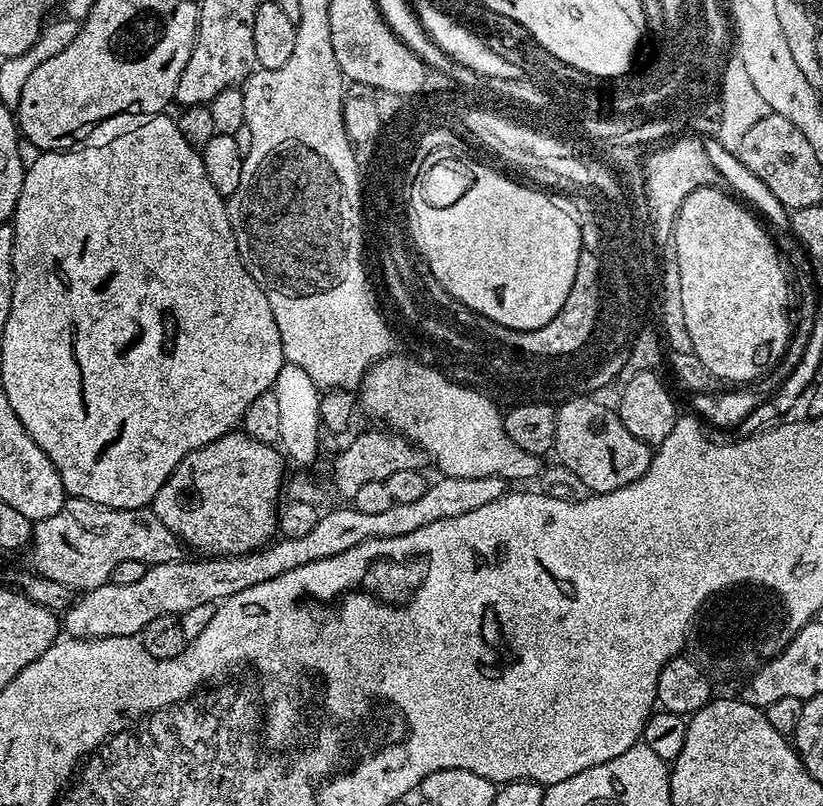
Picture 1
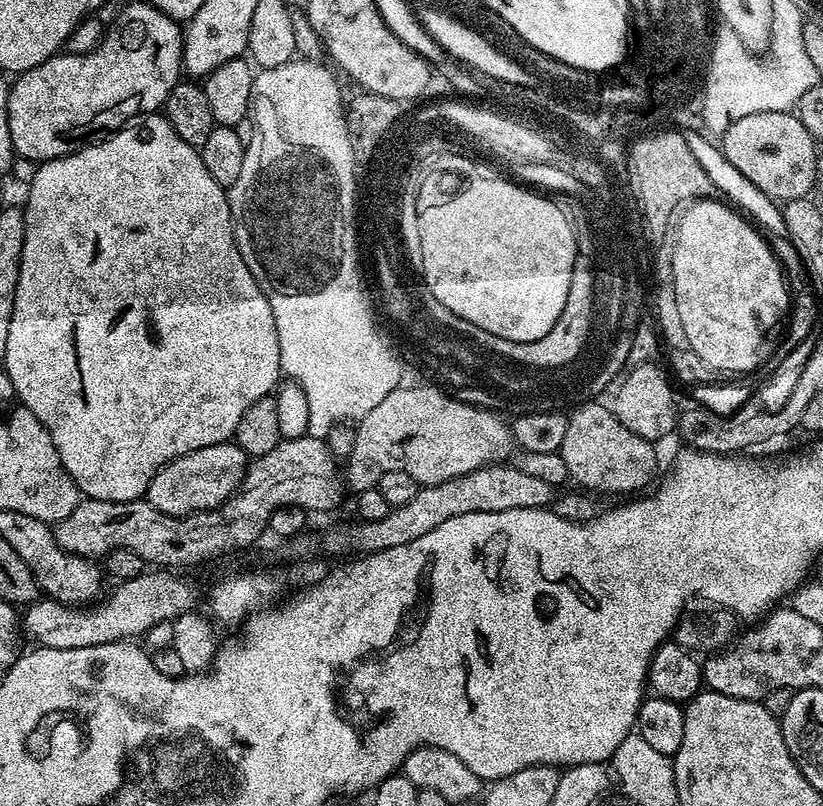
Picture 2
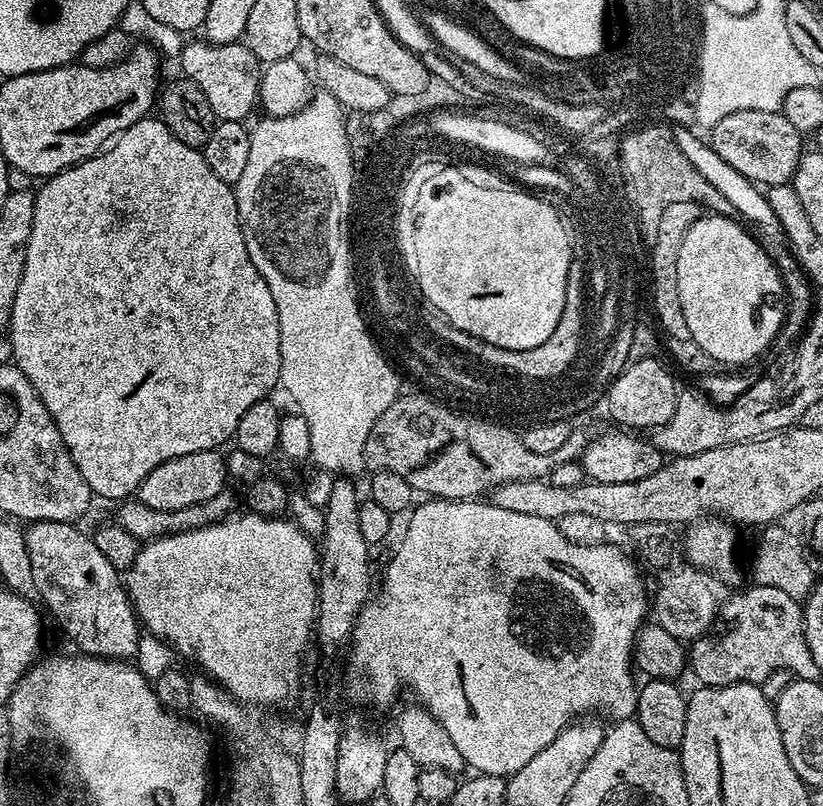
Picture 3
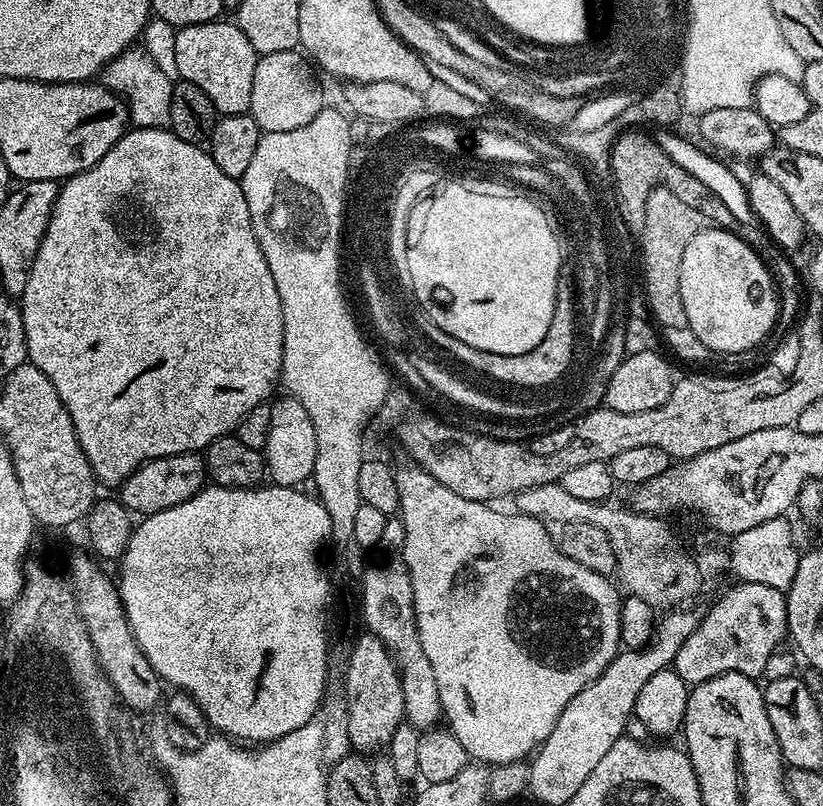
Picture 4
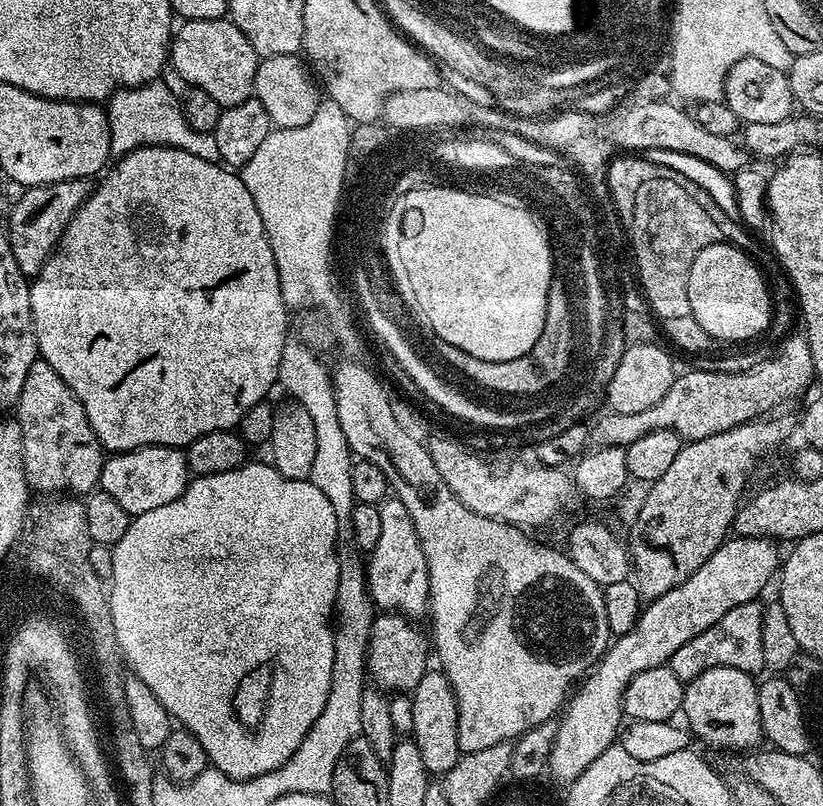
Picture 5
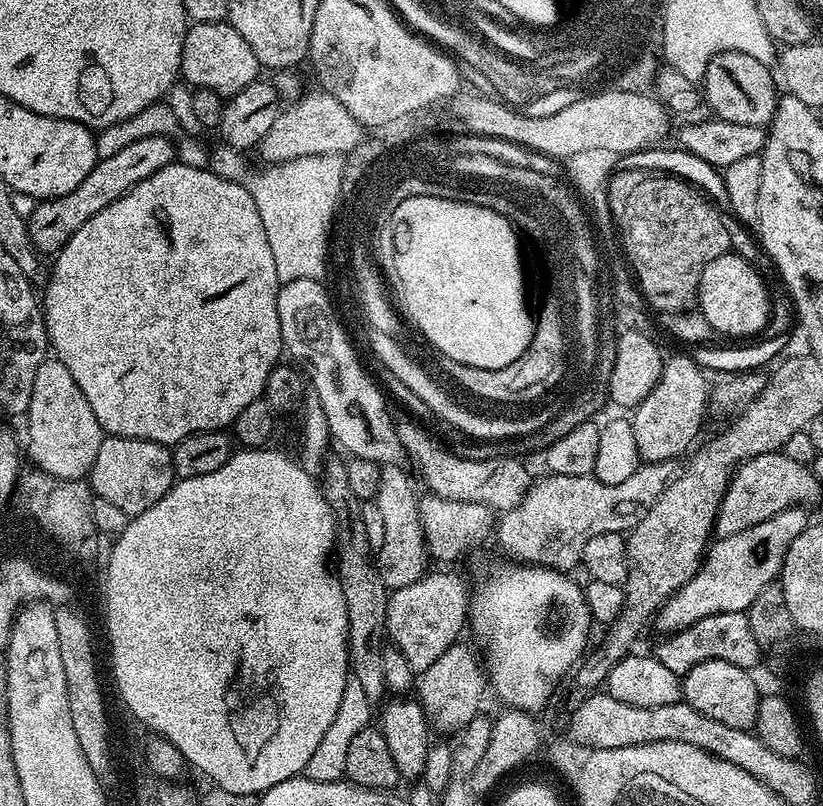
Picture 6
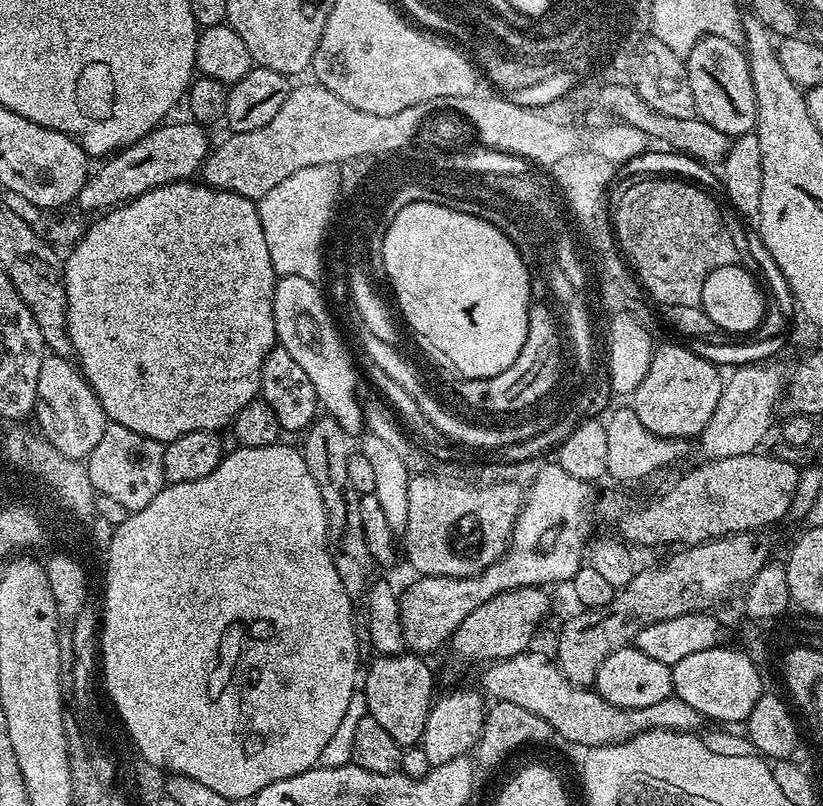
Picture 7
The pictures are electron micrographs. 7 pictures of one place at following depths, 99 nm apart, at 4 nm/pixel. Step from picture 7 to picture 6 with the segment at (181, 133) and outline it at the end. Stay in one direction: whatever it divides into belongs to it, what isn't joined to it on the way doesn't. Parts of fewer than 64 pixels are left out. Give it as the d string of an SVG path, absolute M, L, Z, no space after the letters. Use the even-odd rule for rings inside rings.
M151 136L150 138L138 138L138 142L130 142L118 150L118 154L110 154L105 160L97 159L94 170L70 190L65 196L55 196L52 200L42 200L35 205L36 209L27 213L28 233L32 239L32 245L41 254L55 254L61 252L66 242L75 234L98 210L106 210L110 202L122 198L122 194L129 192L142 178L150 178L162 166L173 163L178 156L178 148L173 141L166 136Z

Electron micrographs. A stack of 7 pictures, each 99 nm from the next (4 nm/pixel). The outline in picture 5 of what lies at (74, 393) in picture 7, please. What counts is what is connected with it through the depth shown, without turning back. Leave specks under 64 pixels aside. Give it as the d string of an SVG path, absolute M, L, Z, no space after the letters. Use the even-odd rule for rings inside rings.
M39 358L30 366L22 394L14 405L14 419L21 426L25 478L33 493L88 494L99 485L106 453L86 418L82 402L62 382L54 366Z

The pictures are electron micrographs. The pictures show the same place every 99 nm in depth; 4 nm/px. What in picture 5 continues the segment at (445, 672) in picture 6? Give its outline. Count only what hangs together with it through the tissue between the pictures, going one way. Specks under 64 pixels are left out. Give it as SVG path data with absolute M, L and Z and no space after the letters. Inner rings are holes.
M429 670L424 673L422 682L418 682L418 686L410 695L414 710L414 730L411 735L422 753L422 762L426 762L426 770L429 774L450 771L462 755L456 692L450 686L444 671Z

